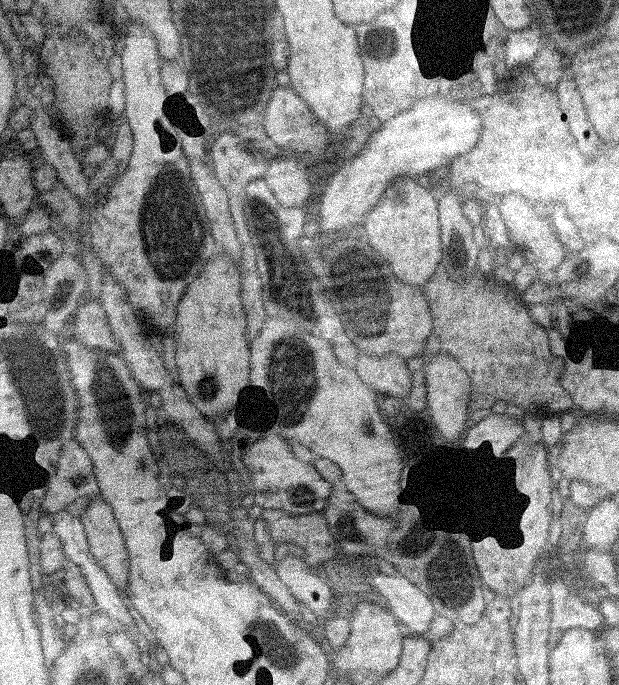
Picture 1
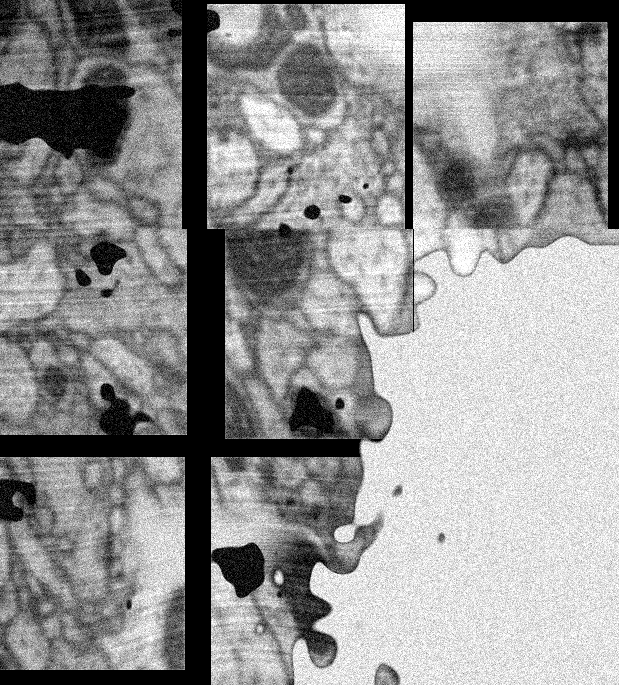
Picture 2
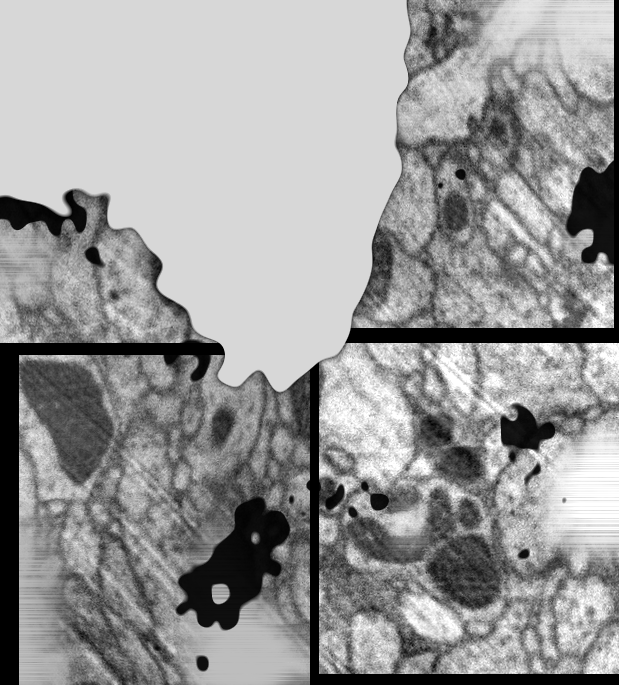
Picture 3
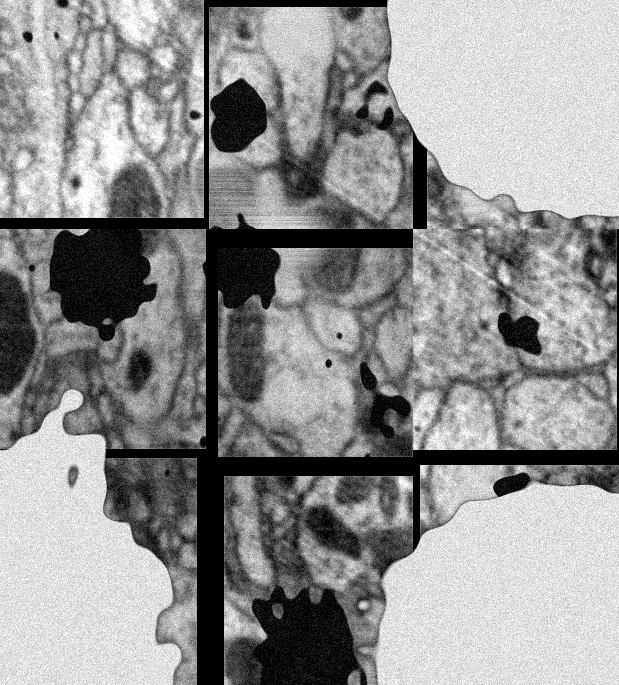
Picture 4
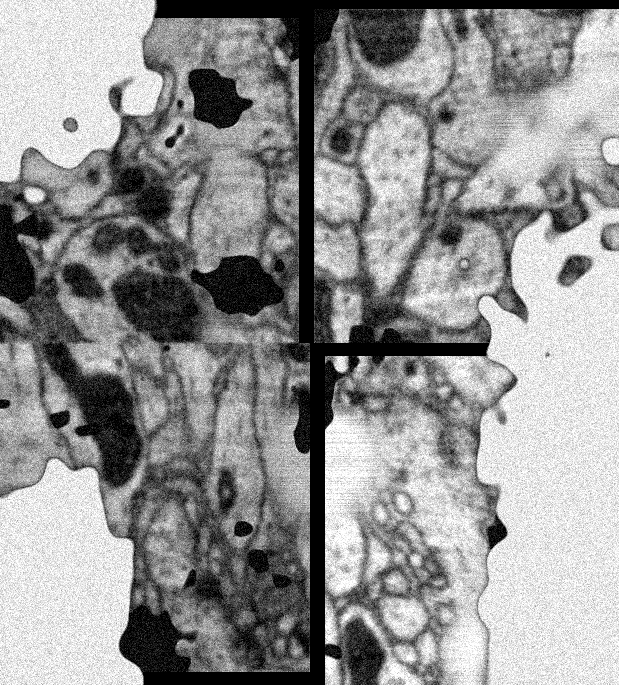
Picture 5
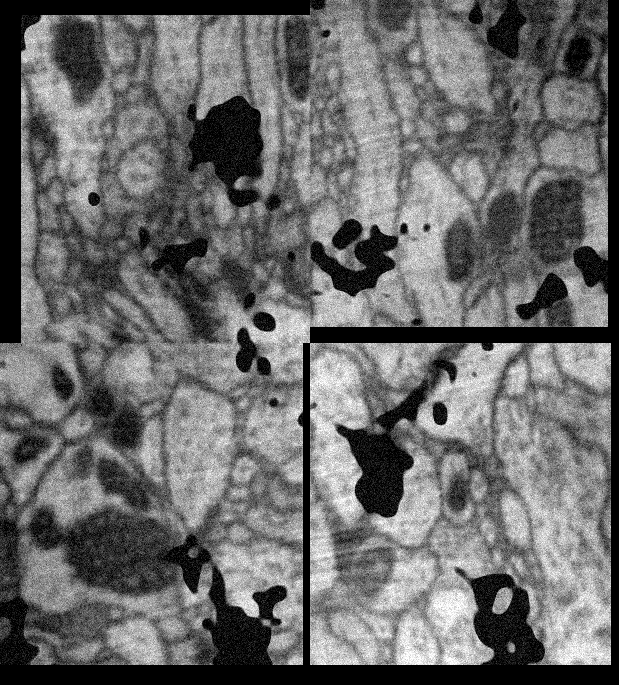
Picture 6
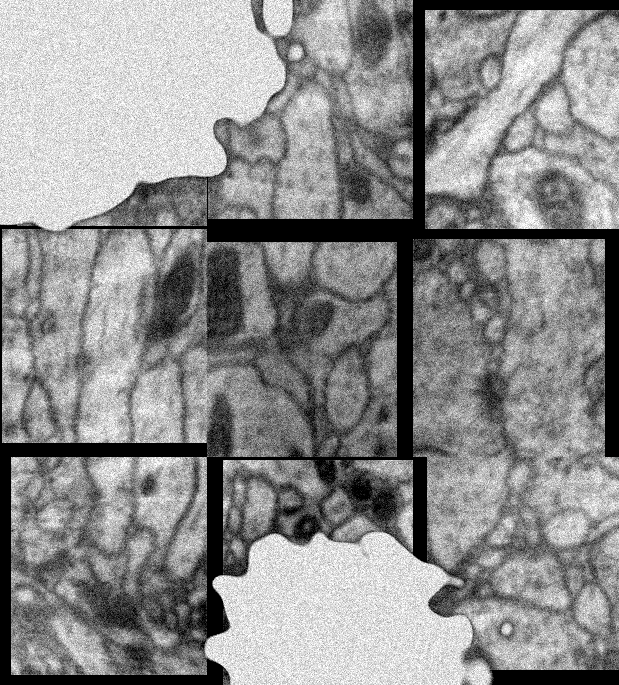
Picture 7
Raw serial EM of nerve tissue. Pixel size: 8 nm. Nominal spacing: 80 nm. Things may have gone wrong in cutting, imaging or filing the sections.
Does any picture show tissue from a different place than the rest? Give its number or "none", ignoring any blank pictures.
none

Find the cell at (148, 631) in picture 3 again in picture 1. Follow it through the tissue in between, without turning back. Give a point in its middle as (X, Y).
(109, 548)

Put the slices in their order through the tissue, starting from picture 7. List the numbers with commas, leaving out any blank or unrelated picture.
7, 6, 5, 4, 3, 2, 1

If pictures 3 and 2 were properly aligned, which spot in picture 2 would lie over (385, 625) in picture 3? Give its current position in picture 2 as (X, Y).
(239, 144)

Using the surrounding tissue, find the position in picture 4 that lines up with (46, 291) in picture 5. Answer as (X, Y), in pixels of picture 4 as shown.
(288, 536)

